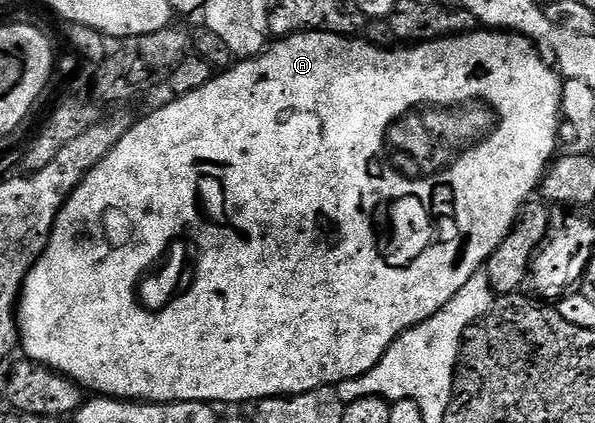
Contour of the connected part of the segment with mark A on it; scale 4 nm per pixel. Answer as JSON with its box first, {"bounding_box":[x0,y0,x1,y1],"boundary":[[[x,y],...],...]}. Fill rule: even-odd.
{"bounding_box":[18,30,564,404],"boundary":[[[473,30],[465,32],[463,36],[448,36],[444,40],[426,40],[413,43],[411,46],[393,46],[391,48],[376,48],[363,39],[336,36],[332,32],[297,32],[291,36],[277,39],[275,42],[269,43],[257,56],[241,59],[239,62],[233,63],[227,70],[213,75],[212,80],[206,82],[206,86],[185,96],[176,96],[169,104],[154,109],[149,116],[144,116],[141,120],[137,119],[133,123],[132,129],[114,146],[114,150],[110,150],[110,154],[106,154],[106,158],[102,158],[102,162],[98,162],[98,166],[94,166],[94,170],[90,170],[84,175],[80,185],[66,197],[64,204],[60,207],[56,224],[48,239],[48,246],[40,256],[39,263],[28,272],[28,276],[24,280],[24,291],[18,301],[19,347],[22,352],[24,348],[23,355],[27,359],[35,360],[37,364],[44,364],[53,371],[63,373],[69,380],[80,385],[81,389],[88,391],[89,388],[92,394],[99,394],[104,398],[150,404],[181,404],[195,400],[201,402],[221,400],[224,404],[240,404],[243,400],[259,402],[271,396],[297,396],[310,390],[339,386],[344,380],[358,378],[369,372],[379,362],[382,354],[386,354],[388,347],[403,332],[426,322],[426,318],[438,314],[438,310],[442,310],[442,306],[446,306],[446,302],[450,302],[450,298],[454,298],[454,294],[458,294],[458,290],[462,290],[462,286],[466,286],[466,282],[470,282],[472,275],[487,265],[489,258],[498,250],[498,246],[502,246],[502,242],[516,224],[516,219],[524,211],[524,205],[533,199],[549,164],[557,155],[556,139],[560,140],[562,136],[560,126],[562,128],[561,100],[563,96],[564,85],[559,71],[545,59],[536,45],[530,43],[524,36],[517,36],[515,32]],[[180,231],[193,232],[196,240],[200,240],[200,245],[204,248],[204,276],[200,276],[200,288],[196,288],[195,294],[188,296],[188,300],[181,300],[179,306],[174,310],[162,314],[162,318],[149,318],[148,312],[140,312],[138,301],[133,302],[132,287],[139,286],[138,274],[142,270],[146,270],[146,266],[154,266],[156,251],[163,248],[163,243],[169,242],[175,232]]]}

